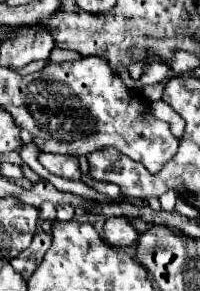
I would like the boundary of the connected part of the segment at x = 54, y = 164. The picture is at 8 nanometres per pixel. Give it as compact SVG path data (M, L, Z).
M41 153L39 163L49 169L53 175L57 177L65 177L65 179L81 179L81 169L79 169L79 161L71 155L55 155L55 153Z

